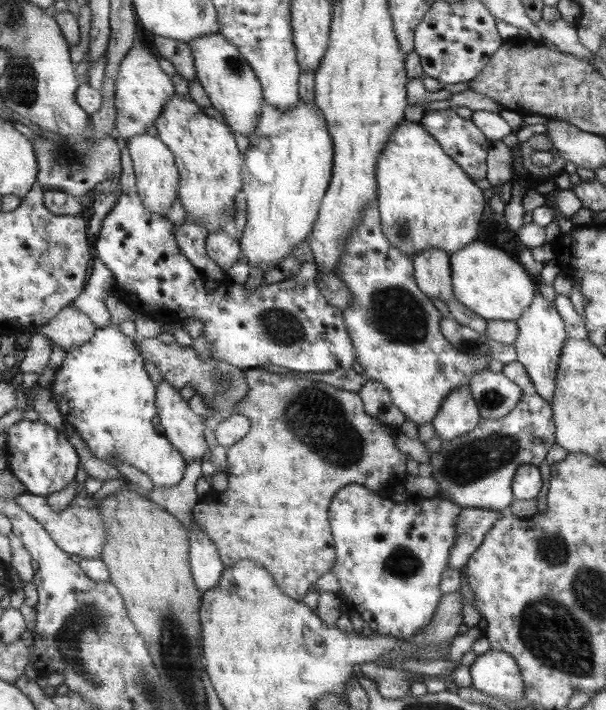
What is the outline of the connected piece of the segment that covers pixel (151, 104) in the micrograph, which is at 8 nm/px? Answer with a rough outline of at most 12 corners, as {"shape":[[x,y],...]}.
{"shape":[[140,42],[115,77],[115,132],[145,133],[174,92]]}

